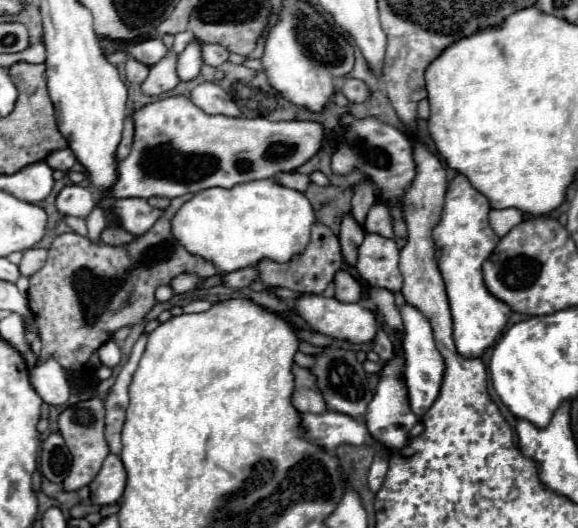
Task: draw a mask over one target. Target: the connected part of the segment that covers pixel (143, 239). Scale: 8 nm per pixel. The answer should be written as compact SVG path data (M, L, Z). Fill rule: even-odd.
M192 195L172 199L158 223L130 245L96 245L78 233L64 233L54 239L44 267L30 277L28 287L28 305L42 339L38 361L54 357L66 371L78 371L98 347L112 339L114 331L136 325L146 317L156 305L154 291L160 285L170 285L170 281L182 273L198 273L202 279L218 273L210 261L204 263L202 257L190 255L180 247L170 233L174 213L190 197Z

